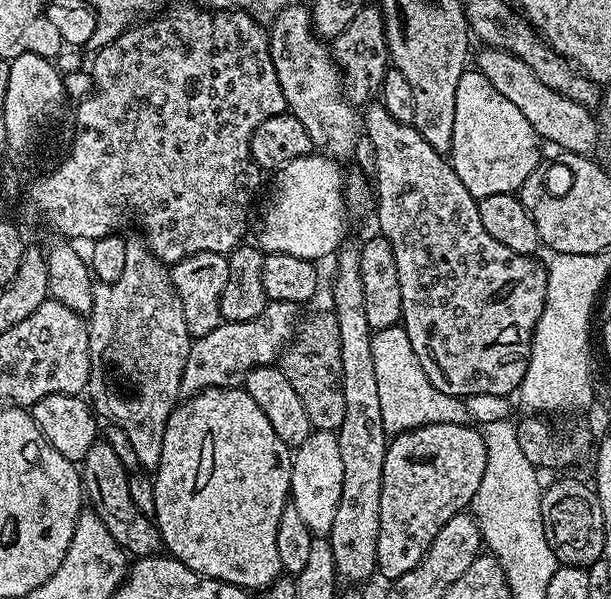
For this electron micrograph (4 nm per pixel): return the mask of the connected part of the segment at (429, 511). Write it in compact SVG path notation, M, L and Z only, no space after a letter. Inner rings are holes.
M468 422L465 424L422 425L420 428L410 429L407 432L393 435L389 439L388 449L386 450L386 462L382 462L382 494L380 495L378 550L376 551L376 566L379 575L382 574L385 576L385 581L391 582L402 574L414 570L414 566L418 566L418 562L422 562L426 550L430 550L430 542L434 542L438 530L442 530L442 526L446 526L446 522L450 522L450 518L454 518L459 512L465 511L471 505L475 491L478 490L479 482L482 481L482 474L485 473L486 460L486 442L484 441L481 429Z

